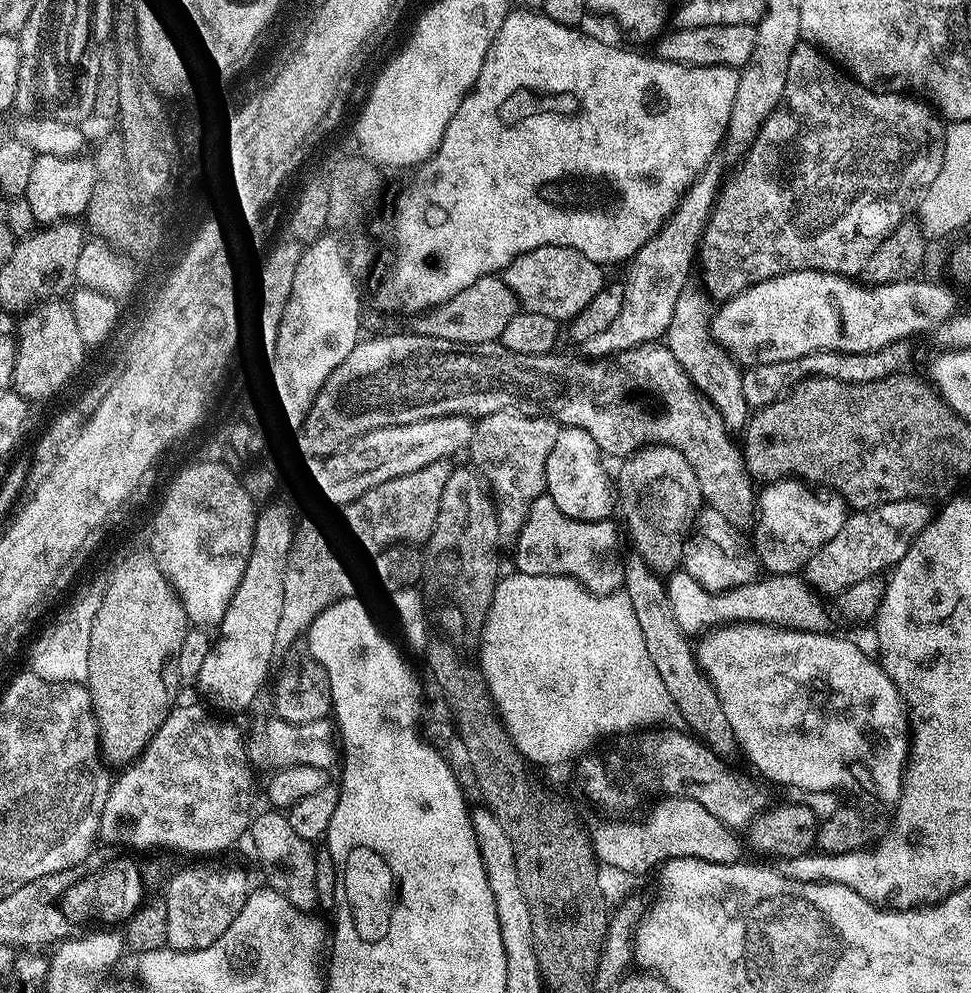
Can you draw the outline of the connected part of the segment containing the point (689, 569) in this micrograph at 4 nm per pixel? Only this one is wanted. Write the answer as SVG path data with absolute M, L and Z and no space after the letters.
M706 506L697 513L692 533L683 541L682 570L707 592L728 591L749 584L757 577L756 566L735 532L734 526L718 510Z

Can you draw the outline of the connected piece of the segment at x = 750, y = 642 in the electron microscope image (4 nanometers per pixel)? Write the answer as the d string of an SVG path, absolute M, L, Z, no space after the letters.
M765 623L731 624L728 627L717 627L711 634L705 635L695 645L694 651L700 668L703 670L712 689L718 694L718 702L722 702L722 710L726 714L726 722L730 722L730 730L734 730L739 751L748 755L748 760L768 780L776 784L789 784L792 788L800 788L806 792L832 792L843 784L852 784L856 776L852 768L860 768L864 776L872 783L872 792L880 796L880 800L889 806L900 799L904 787L904 776L910 751L910 717L903 696L894 686L894 682L884 673L883 667L875 659L871 660L858 645L844 636L827 636L827 631L797 632L781 626L769 626Z

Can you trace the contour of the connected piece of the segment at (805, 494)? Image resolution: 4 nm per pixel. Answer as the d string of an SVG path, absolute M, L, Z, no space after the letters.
M776 480L769 483L772 485L758 496L758 524L760 520L761 530L768 532L770 539L776 540L776 544L769 546L768 552L773 556L775 571L780 574L789 571L787 556L796 566L802 566L844 525L846 508L839 499L823 500L800 483L796 480Z

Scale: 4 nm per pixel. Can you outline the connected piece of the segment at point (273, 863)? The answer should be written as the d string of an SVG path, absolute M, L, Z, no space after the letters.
M267 810L250 824L252 848L256 851L256 860L264 871L267 887L274 889L297 911L308 914L317 907L316 902L316 858L309 841L298 838L288 828L288 817L280 810Z

